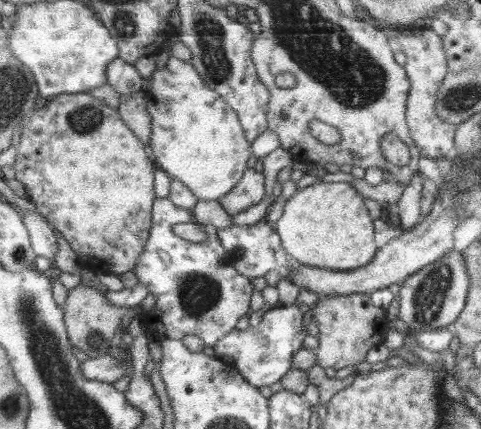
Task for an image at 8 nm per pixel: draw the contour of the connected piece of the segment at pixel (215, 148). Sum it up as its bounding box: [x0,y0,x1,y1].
[143,55,252,201]

